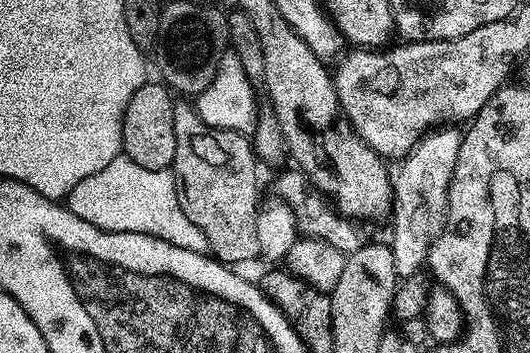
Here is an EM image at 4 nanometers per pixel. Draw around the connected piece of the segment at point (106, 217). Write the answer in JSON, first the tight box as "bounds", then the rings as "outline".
{"bounds":[68,156,210,254],"outline":[[[120,156],[112,160],[108,168],[92,172],[88,180],[80,180],[80,184],[72,188],[68,195],[68,209],[80,216],[80,220],[88,220],[88,224],[101,230],[140,232],[176,244],[176,248],[188,248],[188,252],[210,254],[204,232],[200,232],[200,228],[184,216],[184,208],[180,208],[178,184],[170,170],[140,168],[140,164],[131,158]]]}

